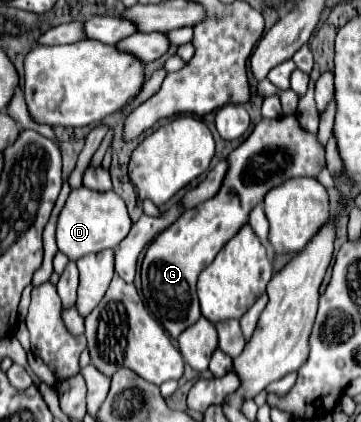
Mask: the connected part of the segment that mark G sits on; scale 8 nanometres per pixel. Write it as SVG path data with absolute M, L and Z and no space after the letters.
M285 115L281 119L261 119L251 131L251 135L229 155L229 171L219 193L199 203L197 207L187 209L171 227L167 227L165 231L157 235L157 239L147 247L147 253L141 265L141 283L143 283L141 291L153 317L167 329L167 333L173 339L177 339L181 331L185 331L199 319L201 311L199 311L199 299L197 299L197 287L195 287L197 277L215 259L219 249L241 229L251 209L263 201L269 189L281 185L283 179L315 177L323 165L325 165L325 149L317 143L315 135L301 131L295 115Z

